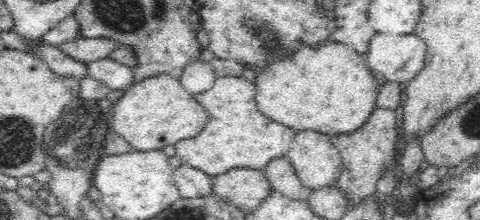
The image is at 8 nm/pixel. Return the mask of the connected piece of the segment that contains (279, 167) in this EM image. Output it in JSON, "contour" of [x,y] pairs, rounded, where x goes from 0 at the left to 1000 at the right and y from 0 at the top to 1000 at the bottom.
{"contour":[[[581,714],[556,741],[548,777],[565,855],[573,859],[573,868],[610,909],[642,918],[650,864],[627,836],[600,714]]]}

